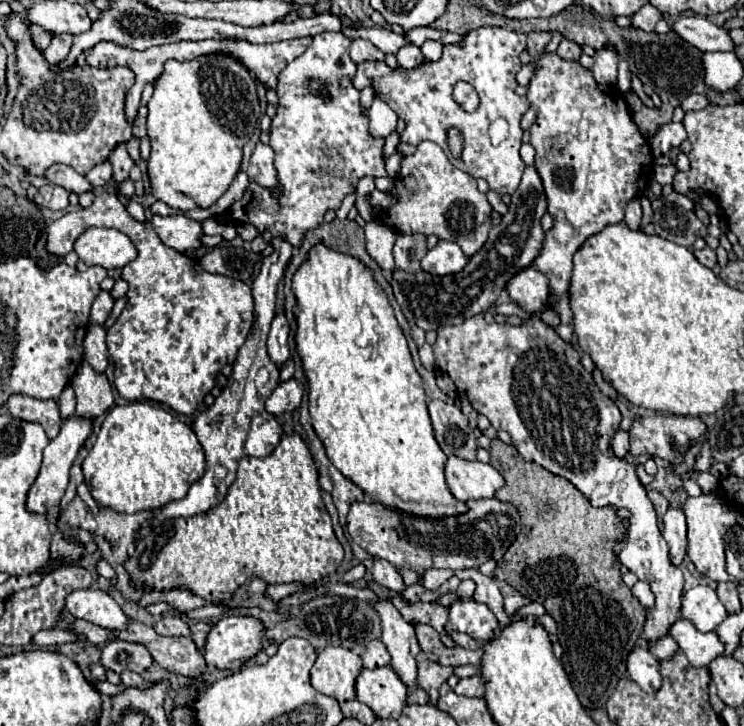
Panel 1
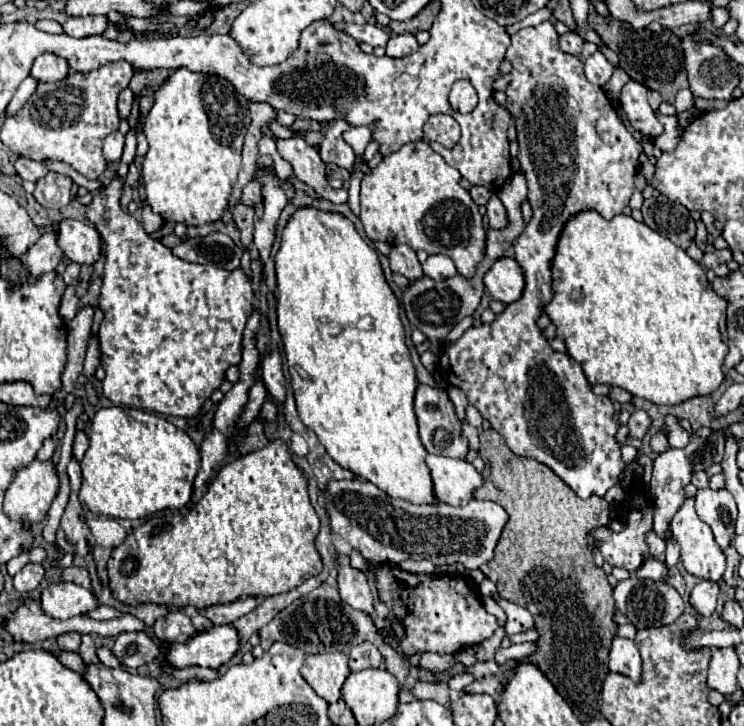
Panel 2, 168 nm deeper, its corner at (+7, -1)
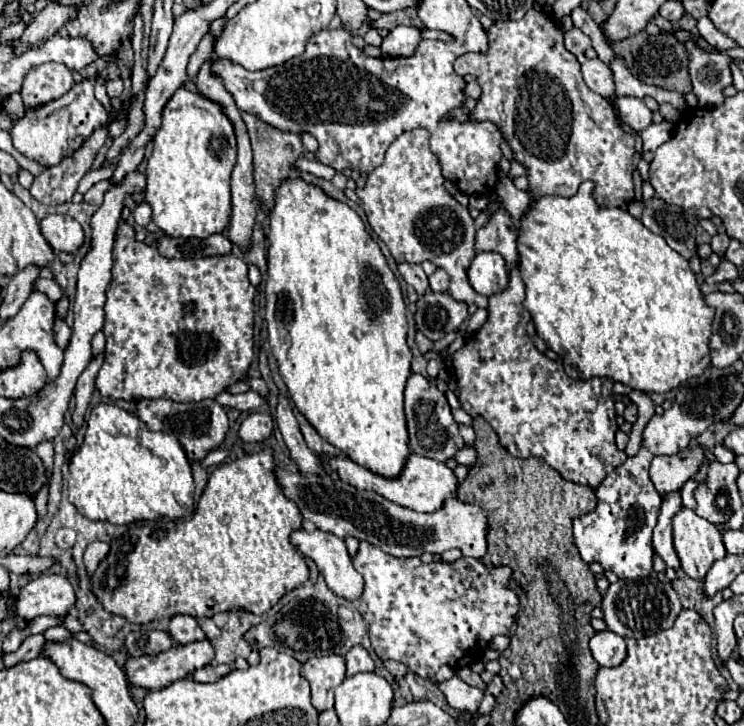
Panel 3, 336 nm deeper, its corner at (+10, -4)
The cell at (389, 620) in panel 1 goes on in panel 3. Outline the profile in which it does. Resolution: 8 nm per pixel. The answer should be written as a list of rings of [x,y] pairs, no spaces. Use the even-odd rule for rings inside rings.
[[[296,529],[296,531],[290,533],[290,541],[292,541],[292,545],[294,545],[296,549],[300,549],[302,555],[310,557],[310,559],[318,565],[318,569],[320,569],[320,573],[324,575],[328,587],[330,587],[336,595],[342,595],[342,597],[346,597],[346,599],[350,599],[350,601],[356,601],[356,599],[360,597],[360,593],[362,593],[362,589],[364,589],[364,581],[362,581],[360,573],[354,569],[352,559],[350,559],[350,555],[348,555],[348,549],[346,549],[346,543],[344,543],[340,537],[336,537],[334,533],[320,531],[320,529],[314,529],[314,531],[310,531],[310,533],[308,533],[306,529]]]

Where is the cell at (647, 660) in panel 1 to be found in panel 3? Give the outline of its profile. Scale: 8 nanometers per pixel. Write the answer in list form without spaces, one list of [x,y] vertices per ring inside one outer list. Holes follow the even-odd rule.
[[[598,631],[590,639],[590,651],[592,657],[602,667],[616,667],[626,657],[626,643],[620,635],[612,631]]]

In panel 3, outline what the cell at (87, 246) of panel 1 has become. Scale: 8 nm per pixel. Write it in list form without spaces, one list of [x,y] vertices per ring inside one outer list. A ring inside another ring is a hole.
[[[46,215],[40,221],[42,235],[54,251],[76,251],[84,243],[84,231],[78,221],[68,215]]]

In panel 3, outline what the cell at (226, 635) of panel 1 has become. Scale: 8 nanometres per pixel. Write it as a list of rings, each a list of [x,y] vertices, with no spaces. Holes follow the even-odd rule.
[[[196,641],[196,643],[188,643],[188,645],[178,645],[176,643],[176,645],[172,645],[172,649],[162,651],[158,655],[128,657],[124,669],[126,669],[126,677],[128,677],[130,685],[156,691],[156,689],[168,687],[170,683],[174,683],[178,679],[188,677],[192,671],[196,671],[200,667],[206,667],[212,661],[212,657],[214,657],[214,647],[208,641]]]

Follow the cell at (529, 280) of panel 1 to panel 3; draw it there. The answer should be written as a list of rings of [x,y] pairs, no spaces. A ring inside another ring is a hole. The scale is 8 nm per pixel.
[[[492,251],[476,253],[468,267],[468,281],[480,295],[490,297],[508,285],[508,269],[504,265],[504,257]]]

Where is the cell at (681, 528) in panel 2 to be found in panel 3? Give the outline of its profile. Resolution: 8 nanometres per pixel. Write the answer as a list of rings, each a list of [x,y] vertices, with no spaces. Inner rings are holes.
[[[682,509],[672,519],[672,527],[682,569],[692,579],[704,579],[712,563],[726,555],[720,529],[690,509]]]

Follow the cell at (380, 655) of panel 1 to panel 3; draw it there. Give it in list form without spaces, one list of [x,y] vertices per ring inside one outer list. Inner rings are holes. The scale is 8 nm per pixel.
[[[360,645],[352,647],[344,659],[346,659],[346,677],[352,677],[356,673],[364,673],[364,671],[374,671],[374,663],[372,663],[368,651]]]

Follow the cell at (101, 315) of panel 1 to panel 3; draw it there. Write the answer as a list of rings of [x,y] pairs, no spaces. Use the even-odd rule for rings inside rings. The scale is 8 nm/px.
[[[56,317],[56,323],[54,323],[54,337],[56,337],[56,345],[60,349],[66,349],[68,341],[70,341],[70,335],[72,335],[72,329],[66,325],[66,321],[62,317]]]

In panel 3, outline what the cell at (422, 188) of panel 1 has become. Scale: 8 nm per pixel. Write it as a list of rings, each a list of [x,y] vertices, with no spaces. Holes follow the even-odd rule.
[[[406,131],[390,145],[390,149],[396,153],[388,153],[388,159],[368,175],[364,189],[356,191],[372,231],[388,245],[398,263],[430,261],[436,267],[442,267],[450,277],[448,293],[456,301],[486,309],[488,297],[476,293],[466,277],[468,261],[476,255],[474,221],[468,209],[444,189],[440,163],[432,157],[428,147],[428,131]]]

